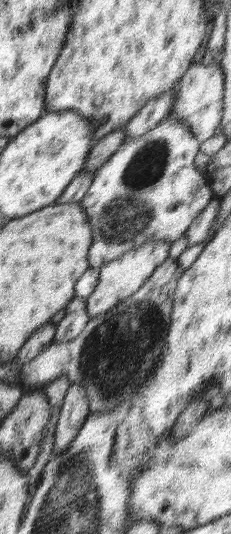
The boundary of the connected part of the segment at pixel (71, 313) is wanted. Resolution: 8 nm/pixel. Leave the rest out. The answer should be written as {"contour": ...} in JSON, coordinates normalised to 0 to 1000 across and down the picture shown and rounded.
{"contour":[[[316,556],[281,579],[277,594],[238,609],[242,627],[229,642],[316,639],[394,597],[372,582],[368,562],[355,558]]]}

